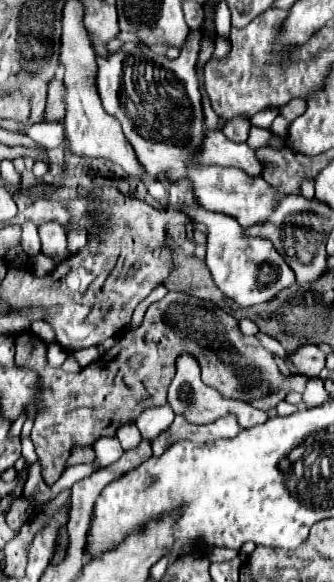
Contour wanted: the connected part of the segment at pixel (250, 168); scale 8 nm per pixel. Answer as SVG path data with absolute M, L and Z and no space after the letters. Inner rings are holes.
M208 130L206 132L206 140L204 140L204 148L202 154L198 154L194 158L194 162L202 162L202 164L218 164L218 166L236 166L240 170L244 170L246 174L254 176L262 176L262 162L256 158L256 152L248 146L248 144L236 144L230 142L222 130Z

